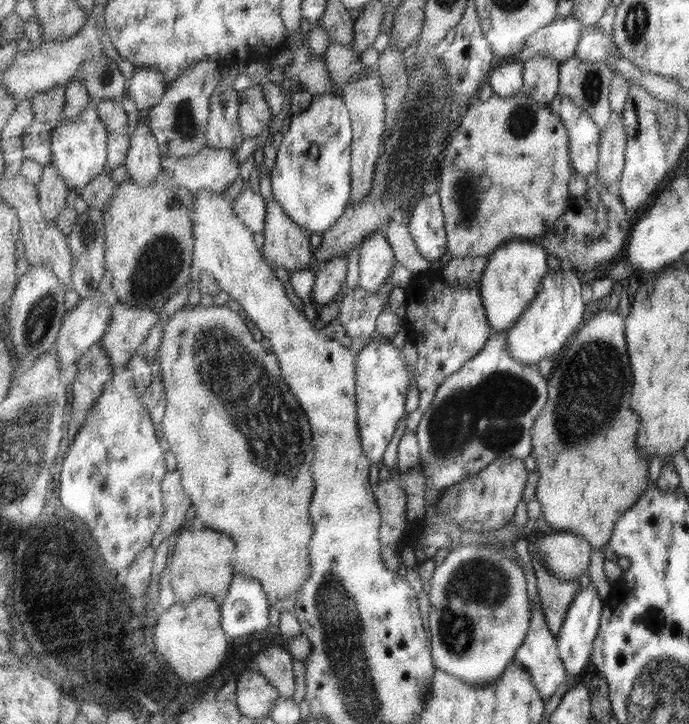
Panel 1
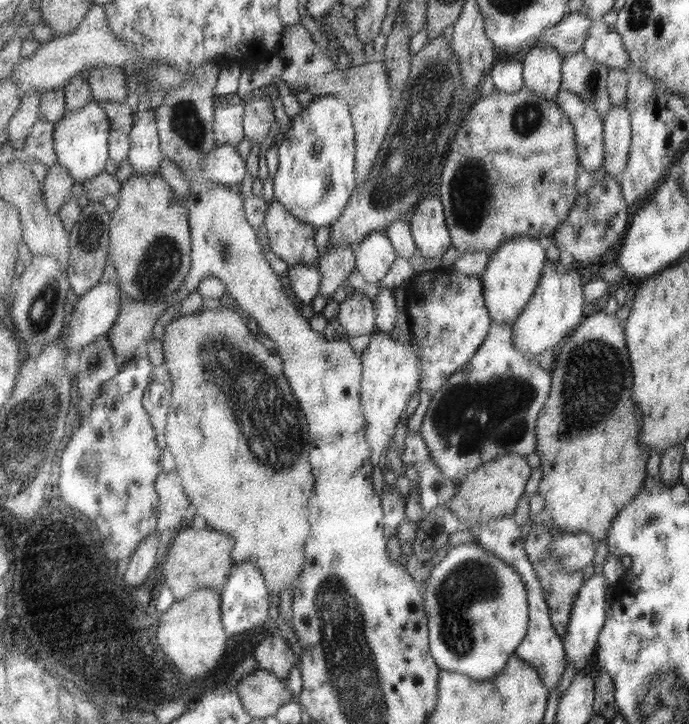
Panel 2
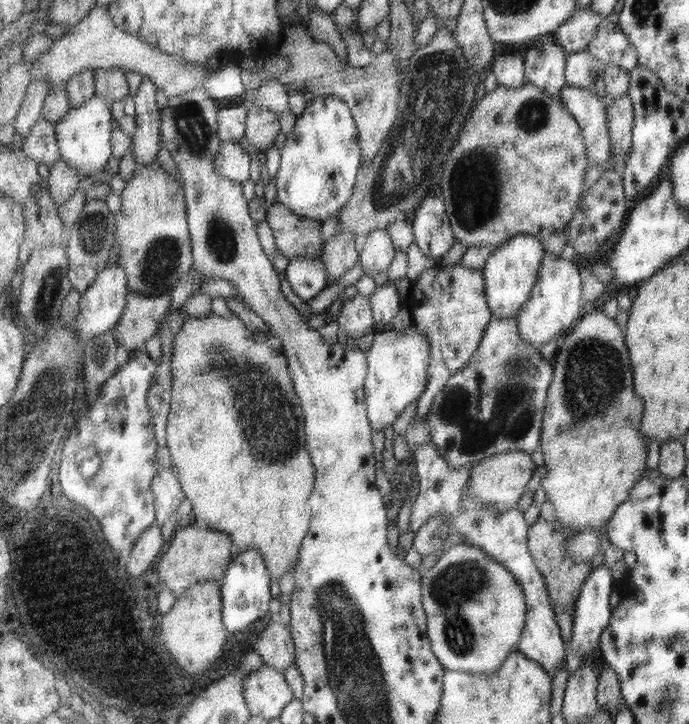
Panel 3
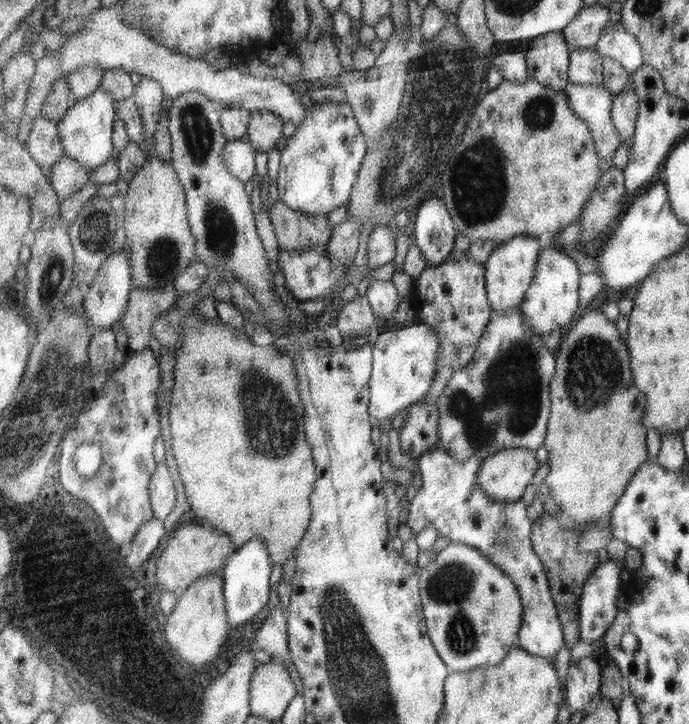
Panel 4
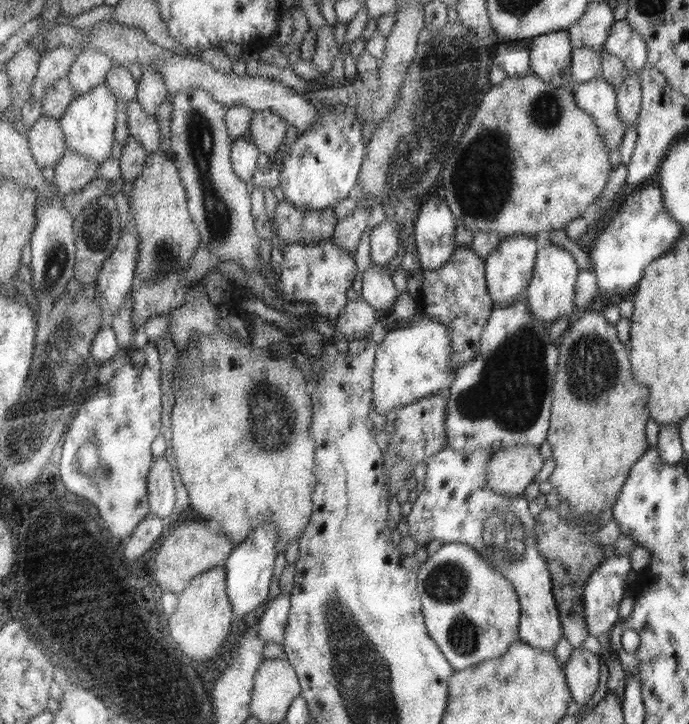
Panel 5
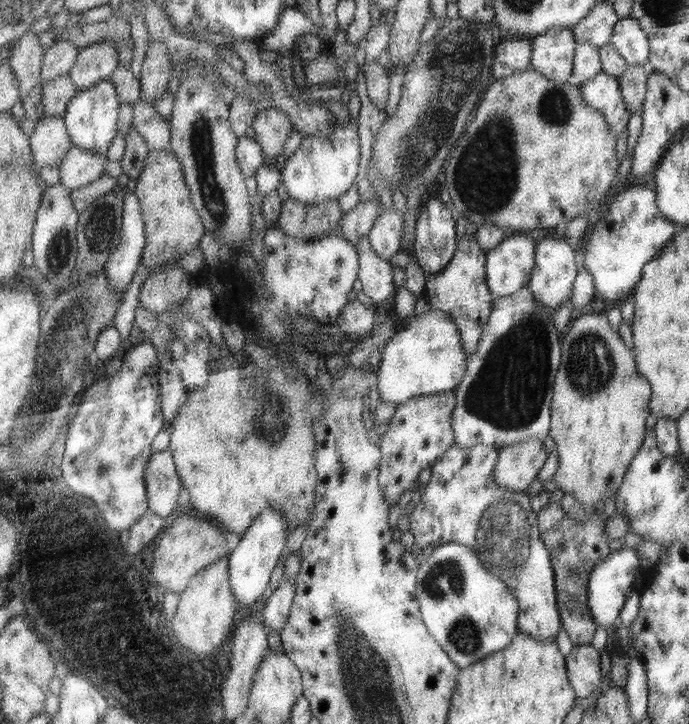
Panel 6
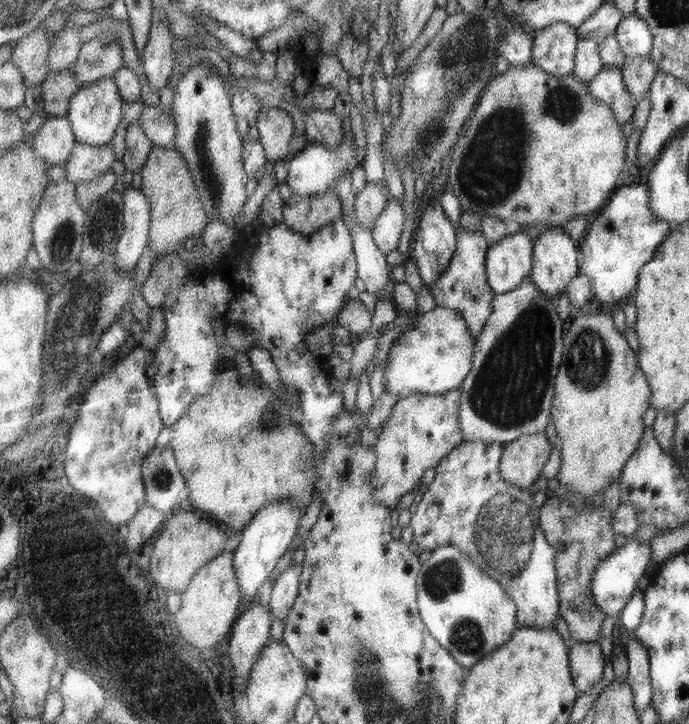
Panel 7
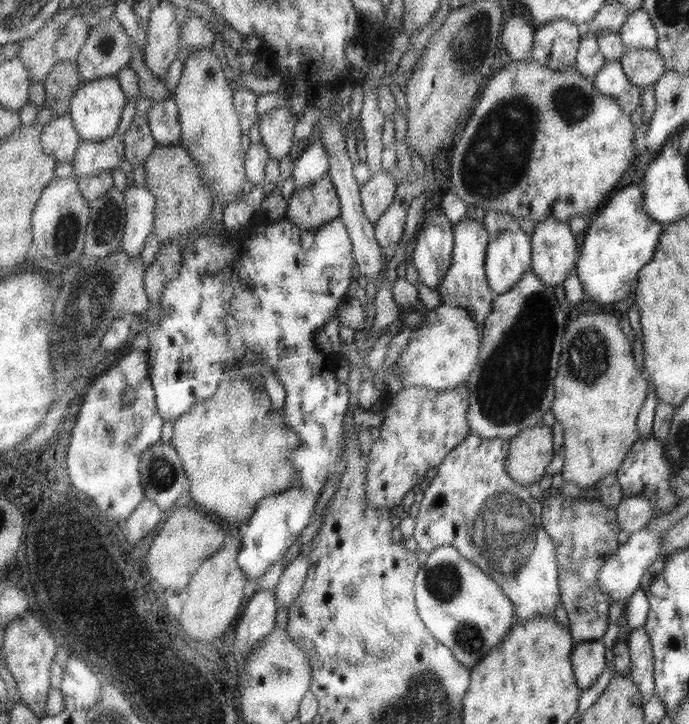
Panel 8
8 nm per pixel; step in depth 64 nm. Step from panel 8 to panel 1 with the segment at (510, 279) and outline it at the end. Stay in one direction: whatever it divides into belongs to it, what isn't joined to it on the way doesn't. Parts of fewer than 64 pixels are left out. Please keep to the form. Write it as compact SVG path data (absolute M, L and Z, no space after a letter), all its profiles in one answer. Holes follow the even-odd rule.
M514 239L489 256L490 260L480 281L483 305L487 319L495 330L507 331L523 317L531 303L538 297L543 279L549 273L547 248L537 240Z

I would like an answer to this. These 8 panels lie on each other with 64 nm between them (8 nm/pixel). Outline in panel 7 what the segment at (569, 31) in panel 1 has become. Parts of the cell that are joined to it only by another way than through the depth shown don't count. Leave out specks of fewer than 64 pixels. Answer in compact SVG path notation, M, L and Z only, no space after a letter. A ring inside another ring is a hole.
M605 2L593 17L588 18L578 28L579 36L580 38L595 38L601 43L606 37L616 36L617 27L624 18L613 2Z

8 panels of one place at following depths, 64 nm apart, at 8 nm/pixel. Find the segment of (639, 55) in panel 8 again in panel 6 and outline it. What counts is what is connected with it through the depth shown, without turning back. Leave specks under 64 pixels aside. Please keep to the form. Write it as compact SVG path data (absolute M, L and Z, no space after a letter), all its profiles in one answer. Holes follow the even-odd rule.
M646 63L643 66L628 67L619 79L623 98L626 99L627 108L631 112L642 110L648 89L647 79L651 72L649 63Z

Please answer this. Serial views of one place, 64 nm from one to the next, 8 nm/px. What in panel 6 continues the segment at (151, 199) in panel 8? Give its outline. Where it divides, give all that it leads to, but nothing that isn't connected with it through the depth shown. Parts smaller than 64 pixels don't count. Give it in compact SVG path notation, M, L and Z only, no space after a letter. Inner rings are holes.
M125 192L122 239L106 263L107 279L113 291L123 293L133 282L133 276L141 264L147 246L146 226L142 204L135 192Z

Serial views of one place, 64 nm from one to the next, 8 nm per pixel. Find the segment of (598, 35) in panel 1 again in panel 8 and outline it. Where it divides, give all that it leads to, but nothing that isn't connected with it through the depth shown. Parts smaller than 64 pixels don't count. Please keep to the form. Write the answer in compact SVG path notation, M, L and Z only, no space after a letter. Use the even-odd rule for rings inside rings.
M642 8L632 12L626 23L620 28L625 49L647 49L657 48L658 30L655 28L653 18Z

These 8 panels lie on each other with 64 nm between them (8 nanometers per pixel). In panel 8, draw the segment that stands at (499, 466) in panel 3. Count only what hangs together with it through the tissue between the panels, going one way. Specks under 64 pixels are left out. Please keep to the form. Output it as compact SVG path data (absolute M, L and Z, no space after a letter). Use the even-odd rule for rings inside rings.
M541 423L510 439L506 470L523 486L539 482L555 456L551 427Z

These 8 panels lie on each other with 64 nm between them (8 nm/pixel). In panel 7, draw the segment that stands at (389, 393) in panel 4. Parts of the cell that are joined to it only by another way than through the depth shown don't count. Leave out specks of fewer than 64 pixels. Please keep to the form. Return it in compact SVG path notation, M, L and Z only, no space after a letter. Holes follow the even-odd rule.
M435 307L432 311L416 314L414 326L414 329L398 337L398 341L394 341L389 349L388 363L383 370L383 377L386 380L385 390L395 395L398 400L415 392L442 394L456 389L460 390L473 368L473 356L477 340L470 333L467 320L463 319L463 315L459 311Z

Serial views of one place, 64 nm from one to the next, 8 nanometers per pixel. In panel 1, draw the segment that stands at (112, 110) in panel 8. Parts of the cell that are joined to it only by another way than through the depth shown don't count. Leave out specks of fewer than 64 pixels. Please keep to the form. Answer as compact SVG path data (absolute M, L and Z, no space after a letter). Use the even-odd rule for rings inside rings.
M92 106L72 120L63 119L52 132L53 164L57 167L70 190L76 190L81 195L83 189L89 186L94 178L103 174L105 164L108 164L108 136L106 122L98 110Z

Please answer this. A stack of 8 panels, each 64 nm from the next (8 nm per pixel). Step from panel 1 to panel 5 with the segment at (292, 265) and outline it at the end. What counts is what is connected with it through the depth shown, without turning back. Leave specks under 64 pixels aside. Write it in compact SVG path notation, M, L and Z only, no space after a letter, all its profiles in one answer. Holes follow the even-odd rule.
M285 199L278 204L272 223L274 232L285 243L291 244L317 245L332 240L339 222L333 207L325 210L299 209Z

